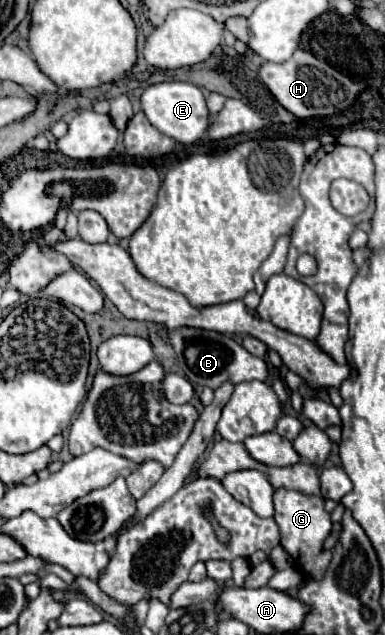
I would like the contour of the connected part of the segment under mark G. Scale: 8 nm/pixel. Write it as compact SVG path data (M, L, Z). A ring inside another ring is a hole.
M277 489L273 495L273 505L275 505L275 523L279 525L281 531L281 541L279 545L289 553L293 559L295 567L305 573L309 581L319 581L323 573L327 571L327 565L331 563L331 551L323 549L323 541L331 533L331 517L325 511L323 499L321 497L307 497L305 493L299 491L289 491L289 489Z

